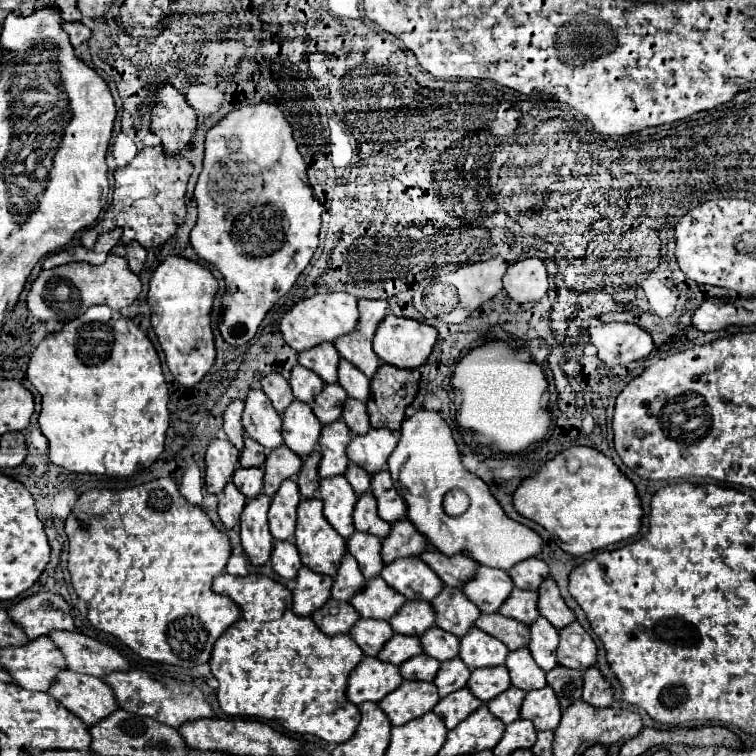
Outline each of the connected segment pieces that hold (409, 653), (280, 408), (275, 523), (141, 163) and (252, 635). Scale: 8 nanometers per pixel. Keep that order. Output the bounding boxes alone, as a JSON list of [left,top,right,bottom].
[[379,634,423,666],[261,372,295,414],[269,480,299,540],[81,146,193,248],[209,574,363,744]]

